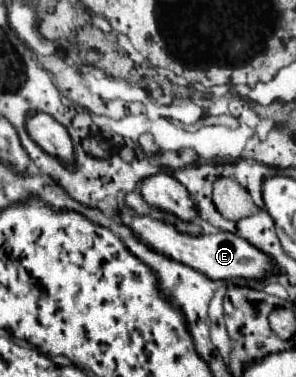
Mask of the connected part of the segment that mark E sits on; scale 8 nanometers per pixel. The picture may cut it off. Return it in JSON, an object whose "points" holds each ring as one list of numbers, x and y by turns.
{"points":[[120,207,118,217,120,221,150,249,154,249,156,253,162,253,174,261,180,261,200,273,204,273,210,279,262,279,266,273,272,271,272,261,268,255,264,255,262,251,258,251,256,247,252,247,248,241,244,241,242,237,234,235,234,233,226,233,226,231,218,231,212,235,192,235,192,233,182,233,176,229,176,225,154,219,150,215,128,215,126,211,130,211,128,207]]}

